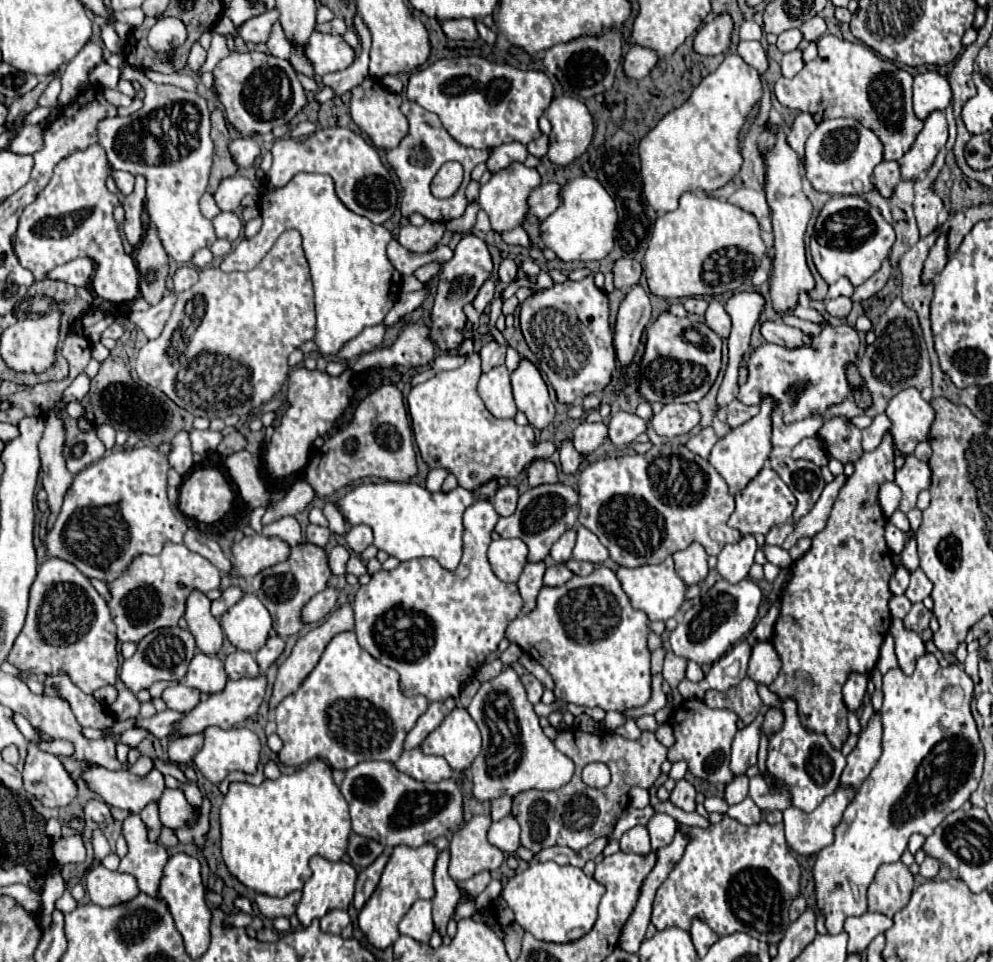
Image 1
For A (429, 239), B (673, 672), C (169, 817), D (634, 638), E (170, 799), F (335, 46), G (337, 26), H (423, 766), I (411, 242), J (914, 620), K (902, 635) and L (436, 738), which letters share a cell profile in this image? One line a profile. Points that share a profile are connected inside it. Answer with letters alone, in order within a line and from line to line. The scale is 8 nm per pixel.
A I
B
C E
D
F
G
H
J
K
L

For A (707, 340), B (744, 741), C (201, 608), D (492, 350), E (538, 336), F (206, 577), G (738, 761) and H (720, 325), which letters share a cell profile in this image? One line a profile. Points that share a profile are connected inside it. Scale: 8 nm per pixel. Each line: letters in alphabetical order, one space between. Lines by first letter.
A
B G
C
D
E
F
H

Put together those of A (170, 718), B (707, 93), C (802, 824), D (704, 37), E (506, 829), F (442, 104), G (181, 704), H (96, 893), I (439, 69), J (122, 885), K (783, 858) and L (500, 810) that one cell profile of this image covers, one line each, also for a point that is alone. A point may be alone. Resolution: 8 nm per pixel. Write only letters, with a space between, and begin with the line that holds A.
A
B
C
D
E
F I
G
H J
K
L

